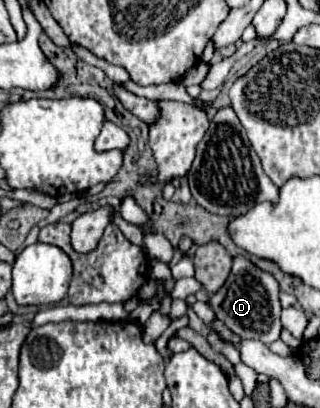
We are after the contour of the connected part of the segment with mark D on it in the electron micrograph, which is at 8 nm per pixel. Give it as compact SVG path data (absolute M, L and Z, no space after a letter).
M236 256L230 276L224 286L210 298L208 306L216 312L216 316L234 332L248 332L250 338L260 340L264 344L272 344L280 338L280 288L272 274L254 266L248 258Z

